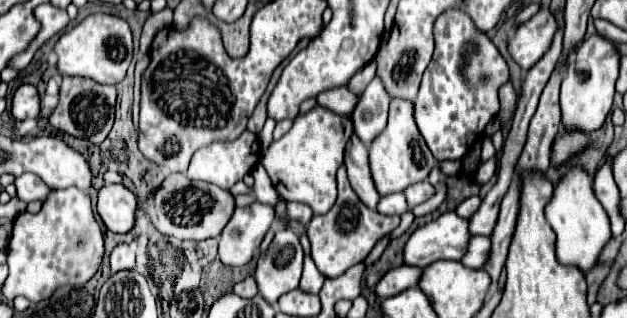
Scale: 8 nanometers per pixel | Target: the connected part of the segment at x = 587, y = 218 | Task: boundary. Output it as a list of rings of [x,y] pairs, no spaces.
[[[572,166],[554,186],[552,198],[546,204],[546,220],[554,228],[558,242],[556,242],[556,254],[562,264],[578,266],[580,270],[590,270],[594,262],[598,260],[598,254],[610,240],[610,220],[604,212],[602,204],[594,196],[592,190],[594,176],[588,174],[582,166]]]

